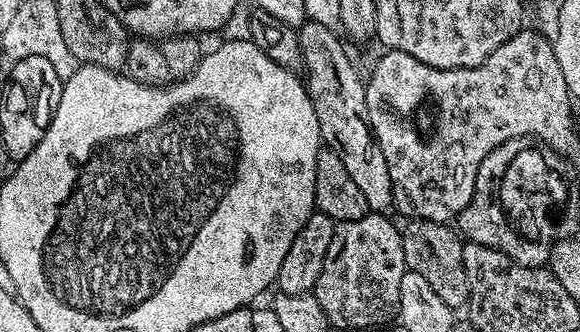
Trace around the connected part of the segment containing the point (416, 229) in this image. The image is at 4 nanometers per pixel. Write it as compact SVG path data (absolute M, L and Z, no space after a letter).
M411 219L407 228L401 229L404 246L404 262L407 269L423 276L428 286L448 307L458 310L470 299L468 274L464 270L463 241L459 233L450 224L437 224L427 220Z

